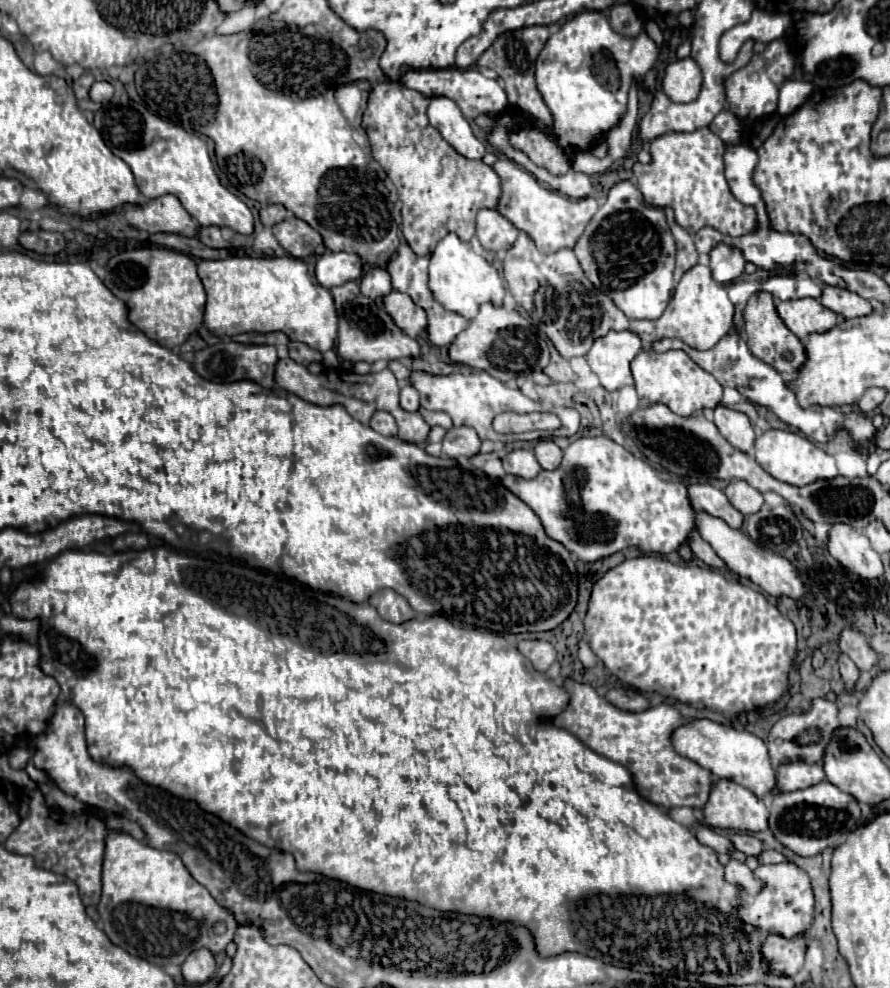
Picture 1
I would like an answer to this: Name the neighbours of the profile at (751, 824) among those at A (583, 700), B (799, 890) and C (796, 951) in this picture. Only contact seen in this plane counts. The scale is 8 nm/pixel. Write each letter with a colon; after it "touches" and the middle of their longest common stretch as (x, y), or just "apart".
A: touches (709, 793)
B: apart
C: apart

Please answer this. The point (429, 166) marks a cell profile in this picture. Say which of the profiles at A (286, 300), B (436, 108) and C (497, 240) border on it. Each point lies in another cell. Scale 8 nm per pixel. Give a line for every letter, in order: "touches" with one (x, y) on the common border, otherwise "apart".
A: apart
B: touches (445, 139)
C: touches (476, 217)

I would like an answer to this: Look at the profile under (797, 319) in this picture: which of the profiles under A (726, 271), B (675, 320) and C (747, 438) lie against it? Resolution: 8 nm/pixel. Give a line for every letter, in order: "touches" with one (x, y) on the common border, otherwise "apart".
A: apart
B: apart
C: apart

